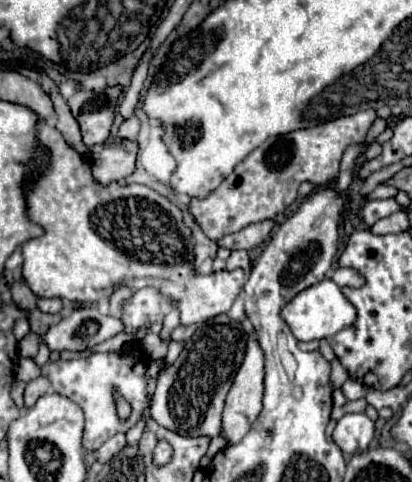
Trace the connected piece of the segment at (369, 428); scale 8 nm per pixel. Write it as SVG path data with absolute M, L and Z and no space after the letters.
M346 413L338 421L332 437L342 453L362 453L374 439L374 421L364 413Z

